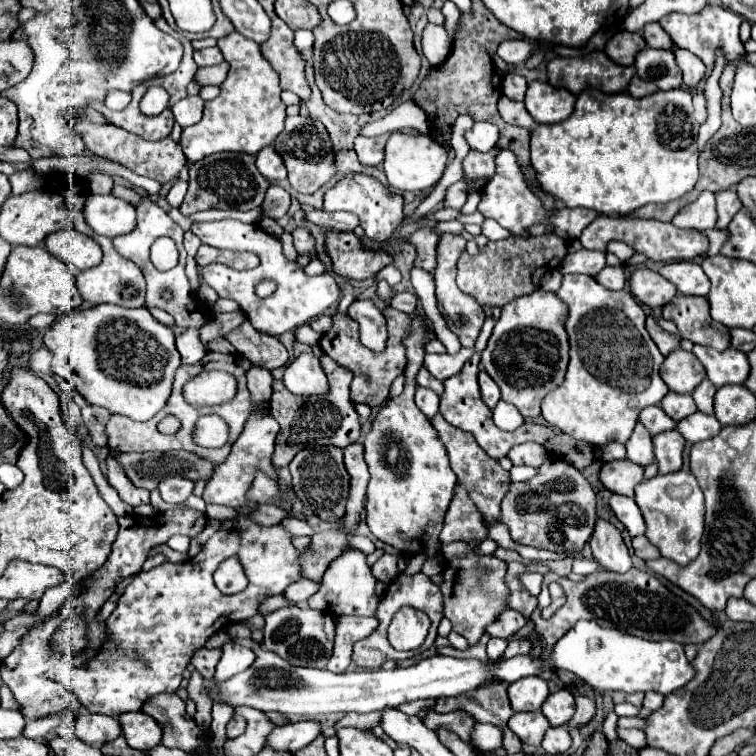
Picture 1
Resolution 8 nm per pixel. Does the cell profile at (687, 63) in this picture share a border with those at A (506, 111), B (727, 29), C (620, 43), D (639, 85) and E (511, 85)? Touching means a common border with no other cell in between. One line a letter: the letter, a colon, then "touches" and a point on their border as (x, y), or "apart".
A: apart
B: touches (694, 55)
C: apart
D: apart
E: apart

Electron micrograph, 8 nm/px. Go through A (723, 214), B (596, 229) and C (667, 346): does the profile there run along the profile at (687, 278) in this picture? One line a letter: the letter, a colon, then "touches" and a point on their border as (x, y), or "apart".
A: apart
B: touches (678, 261)
C: apart

